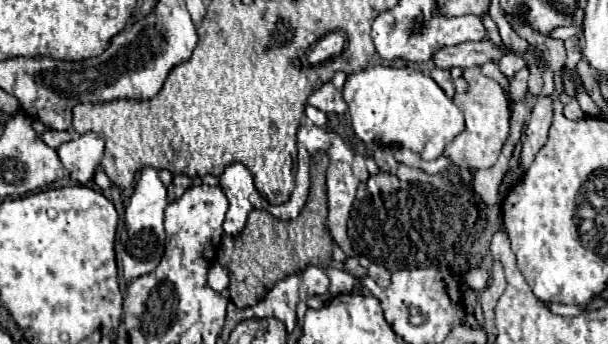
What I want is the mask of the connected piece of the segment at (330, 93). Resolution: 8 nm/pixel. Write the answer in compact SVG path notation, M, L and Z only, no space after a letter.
M325 82L317 92L313 92L313 94L309 96L307 102L309 102L311 106L319 108L319 110L325 112L325 114L331 114L331 112L335 112L335 114L345 114L345 110L347 110L347 104L345 104L341 92L339 92L331 82Z

